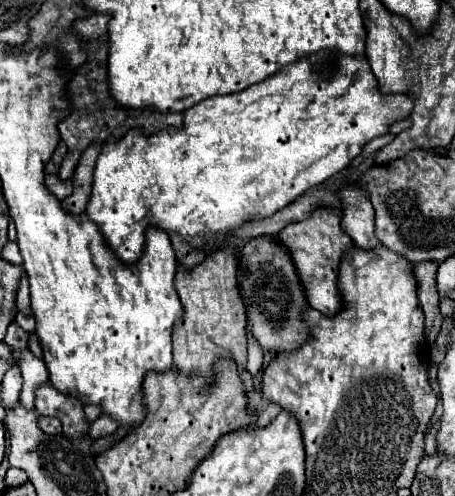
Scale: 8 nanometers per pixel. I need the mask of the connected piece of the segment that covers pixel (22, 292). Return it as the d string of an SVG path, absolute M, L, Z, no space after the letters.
M22 274L22 278L20 278L20 286L18 286L18 294L16 294L16 306L18 306L18 310L22 310L24 314L30 312L30 300L28 300L28 278L26 278L26 274Z

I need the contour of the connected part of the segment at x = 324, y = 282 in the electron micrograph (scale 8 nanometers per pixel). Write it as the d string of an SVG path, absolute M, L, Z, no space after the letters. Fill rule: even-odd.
M340 208L316 210L310 218L296 224L288 224L278 234L282 236L282 240L286 240L286 244L290 244L290 252L294 252L294 264L298 264L298 274L302 276L302 286L306 288L308 304L324 316L334 316L344 308L344 300L338 290L338 266L342 254L352 248L352 240L340 228L340 212Z

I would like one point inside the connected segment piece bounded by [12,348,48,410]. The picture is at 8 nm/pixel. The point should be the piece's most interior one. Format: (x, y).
(34, 373)

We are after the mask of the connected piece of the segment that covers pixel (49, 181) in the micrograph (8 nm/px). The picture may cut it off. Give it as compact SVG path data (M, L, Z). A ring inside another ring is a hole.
M46 174L46 188L48 188L58 200L64 200L64 198L72 192L72 180L64 182L64 180L60 180L58 176Z

